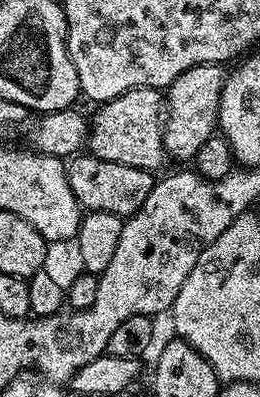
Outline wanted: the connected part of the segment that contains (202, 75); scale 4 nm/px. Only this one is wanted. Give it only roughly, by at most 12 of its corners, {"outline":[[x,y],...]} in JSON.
{"outline":[[220,64],[197,65],[166,88],[163,144],[194,160],[216,134]]}

